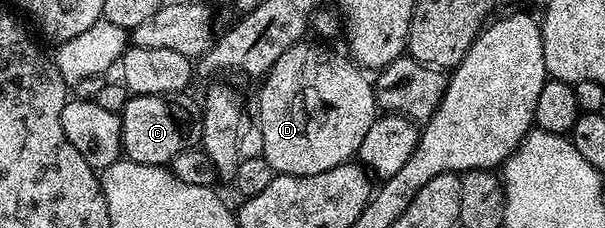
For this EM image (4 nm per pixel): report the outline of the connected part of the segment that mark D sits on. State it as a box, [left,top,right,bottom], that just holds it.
[260,41,379,176]

